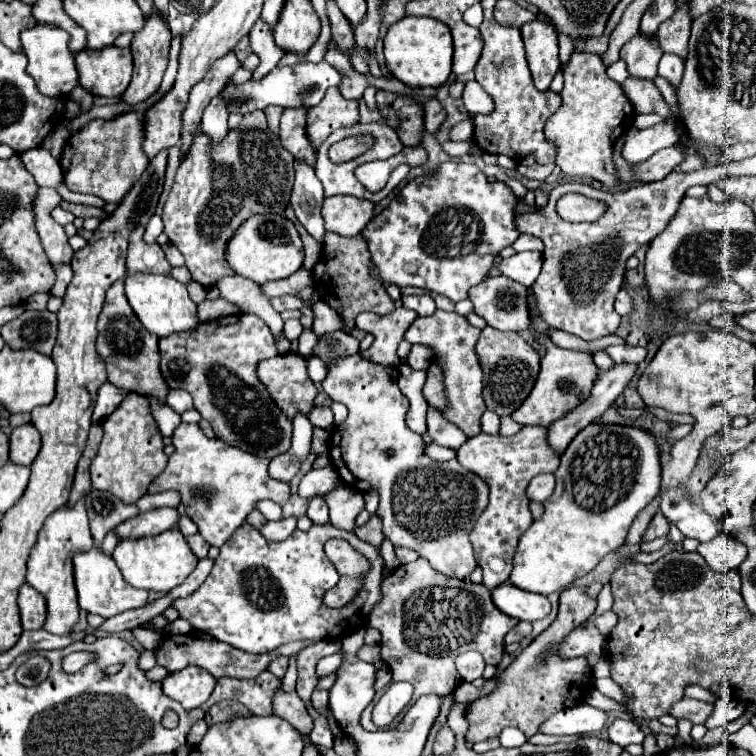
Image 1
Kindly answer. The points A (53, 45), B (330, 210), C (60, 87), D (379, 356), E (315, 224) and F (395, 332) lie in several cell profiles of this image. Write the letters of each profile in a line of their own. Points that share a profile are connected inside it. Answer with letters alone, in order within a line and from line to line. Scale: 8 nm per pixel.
A C
B
D F
E

